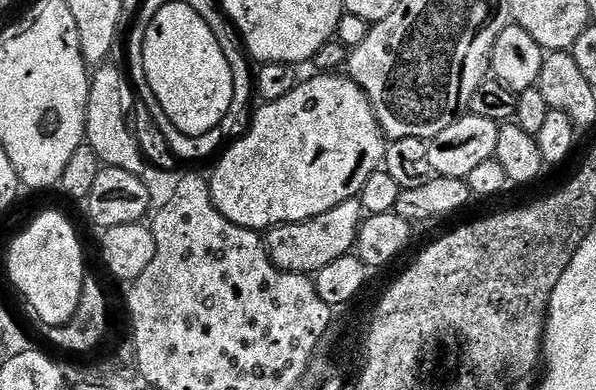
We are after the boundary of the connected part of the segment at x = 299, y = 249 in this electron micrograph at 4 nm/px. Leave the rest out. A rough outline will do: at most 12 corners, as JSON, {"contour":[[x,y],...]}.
{"contour":[[359,198],[309,222],[274,226],[279,270],[315,276],[353,253],[366,215]]}

